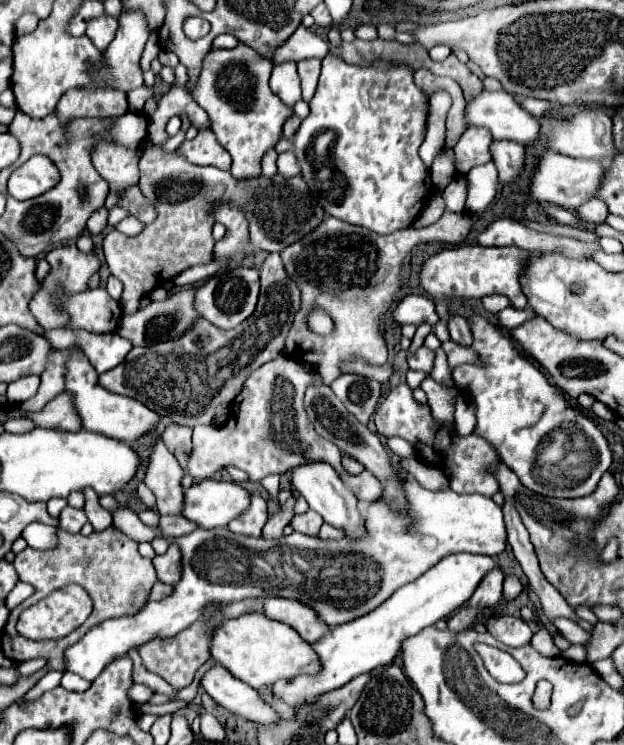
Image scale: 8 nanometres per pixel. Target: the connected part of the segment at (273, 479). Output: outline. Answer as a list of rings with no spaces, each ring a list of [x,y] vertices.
[[[269,475],[269,477],[265,477],[265,479],[261,481],[261,485],[263,485],[265,491],[271,495],[271,499],[275,499],[277,505],[281,507],[279,499],[277,499],[277,495],[279,495],[279,475]]]

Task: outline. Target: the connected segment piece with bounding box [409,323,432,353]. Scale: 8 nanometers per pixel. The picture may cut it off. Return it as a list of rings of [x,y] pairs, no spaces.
[[[422,323],[416,329],[415,335],[411,341],[409,351],[413,353],[423,345],[424,339],[432,330],[432,327],[427,323]]]

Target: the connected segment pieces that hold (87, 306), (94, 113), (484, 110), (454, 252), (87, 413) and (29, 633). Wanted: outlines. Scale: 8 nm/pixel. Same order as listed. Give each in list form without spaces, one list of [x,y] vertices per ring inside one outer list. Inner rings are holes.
[[[105,287],[87,289],[71,295],[63,301],[65,309],[71,315],[69,329],[87,329],[91,333],[109,333],[115,331],[121,319],[121,305],[115,301]]]
[[[69,89],[57,103],[57,113],[65,121],[73,117],[111,117],[127,111],[127,93],[123,91]]]
[[[481,91],[465,109],[465,119],[469,125],[487,127],[493,139],[511,139],[521,145],[533,145],[541,137],[541,123],[537,117],[527,113],[509,93],[505,91]]]
[[[459,245],[453,249],[445,249],[437,255],[433,255],[429,261],[425,261],[421,269],[421,285],[423,289],[435,299],[437,313],[439,313],[439,323],[435,325],[435,335],[439,341],[449,341],[449,329],[447,329],[447,319],[449,319],[449,303],[457,297],[485,297],[491,293],[501,293],[509,297],[511,305],[515,309],[525,309],[527,307],[527,297],[521,291],[521,271],[525,269],[523,263],[531,257],[529,251],[523,251],[519,247],[483,247],[483,245]]]
[[[75,347],[75,349],[77,351],[73,353],[73,357],[67,363],[65,389],[75,395],[75,409],[79,413],[79,417],[83,419],[83,429],[95,431],[95,433],[103,433],[107,437],[113,437],[113,439],[119,439],[119,441],[127,441],[127,443],[137,441],[139,437],[151,433],[157,427],[161,417],[155,411],[151,411],[149,407],[145,407],[143,403],[139,403],[137,399],[115,395],[115,393],[99,387],[97,373],[91,367],[89,359],[83,355],[83,351],[79,347]]]
[[[71,583],[71,585],[65,585],[65,587],[49,593],[45,599],[41,599],[39,603],[25,609],[19,617],[17,631],[29,639],[59,639],[59,637],[71,633],[73,629],[77,629],[79,625],[83,625],[89,615],[91,615],[91,597],[87,595],[87,591],[81,585]]]

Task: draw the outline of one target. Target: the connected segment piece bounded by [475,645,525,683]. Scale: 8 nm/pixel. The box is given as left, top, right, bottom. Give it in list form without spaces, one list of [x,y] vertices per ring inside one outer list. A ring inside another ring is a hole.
[[[477,645],[475,649],[481,655],[487,671],[491,673],[491,677],[495,681],[499,681],[499,683],[519,683],[525,677],[519,663],[507,651],[495,649],[491,645]]]

